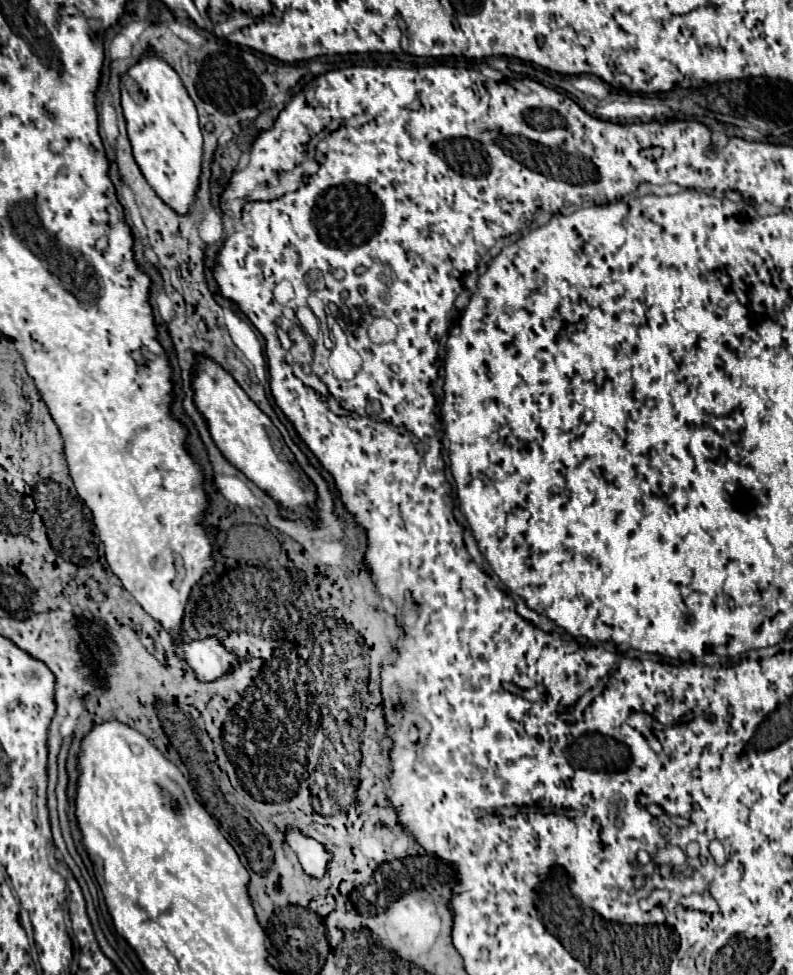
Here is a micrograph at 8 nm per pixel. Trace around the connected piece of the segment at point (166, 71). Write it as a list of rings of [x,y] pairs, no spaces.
[[[148,52],[122,76],[122,108],[134,158],[152,190],[176,214],[184,216],[196,200],[202,172],[202,132],[196,106],[180,76],[156,54]]]

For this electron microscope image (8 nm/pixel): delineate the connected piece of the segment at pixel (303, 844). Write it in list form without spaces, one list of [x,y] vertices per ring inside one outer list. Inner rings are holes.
[[[286,828],[286,842],[296,852],[306,876],[314,880],[322,880],[332,862],[332,854],[326,846],[310,836],[304,836],[298,828]]]

